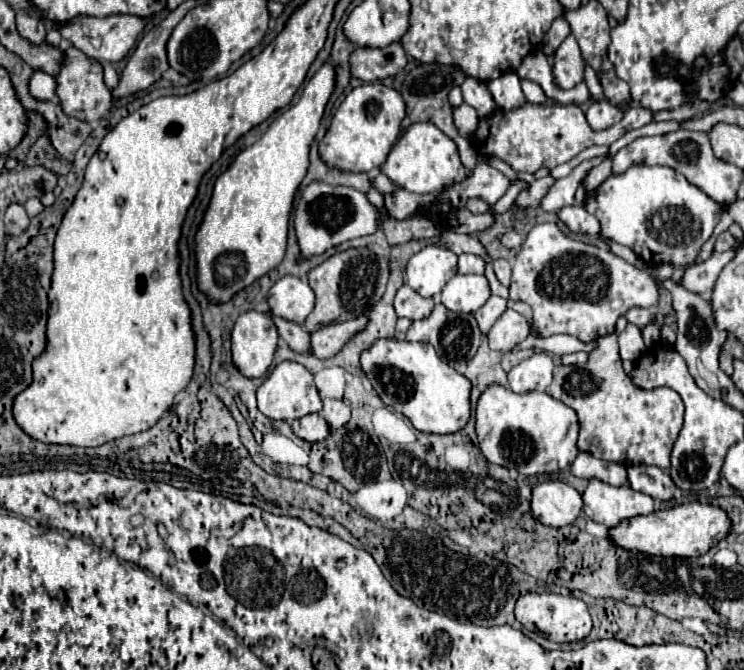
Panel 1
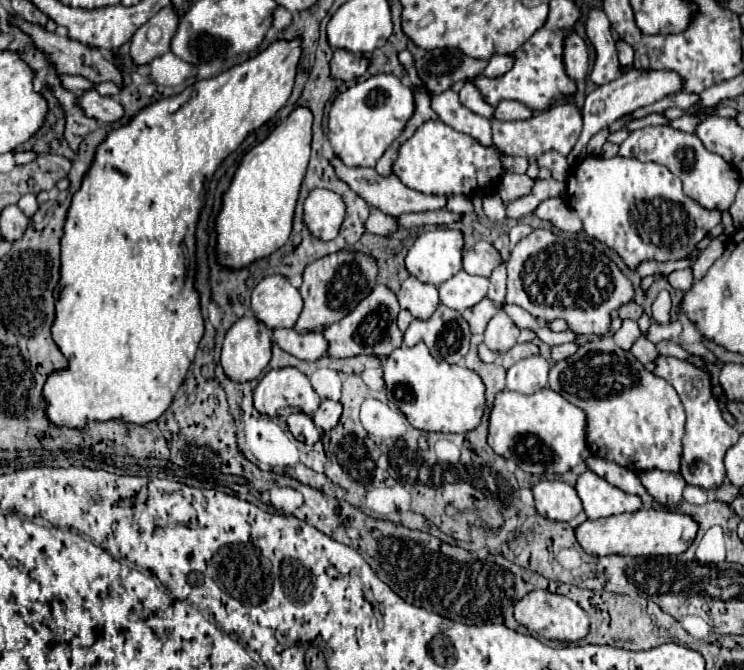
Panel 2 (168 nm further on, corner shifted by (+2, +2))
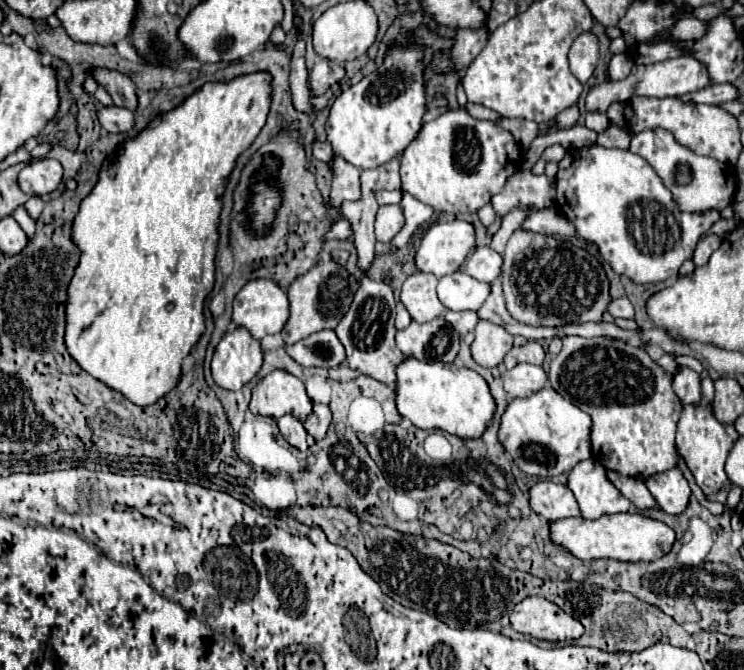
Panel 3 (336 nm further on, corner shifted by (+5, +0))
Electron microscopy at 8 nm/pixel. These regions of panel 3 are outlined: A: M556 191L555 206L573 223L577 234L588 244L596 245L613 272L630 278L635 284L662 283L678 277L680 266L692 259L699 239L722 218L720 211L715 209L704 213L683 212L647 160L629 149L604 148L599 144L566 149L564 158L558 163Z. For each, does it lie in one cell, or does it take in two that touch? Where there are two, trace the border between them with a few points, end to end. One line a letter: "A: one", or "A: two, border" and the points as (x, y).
A: one

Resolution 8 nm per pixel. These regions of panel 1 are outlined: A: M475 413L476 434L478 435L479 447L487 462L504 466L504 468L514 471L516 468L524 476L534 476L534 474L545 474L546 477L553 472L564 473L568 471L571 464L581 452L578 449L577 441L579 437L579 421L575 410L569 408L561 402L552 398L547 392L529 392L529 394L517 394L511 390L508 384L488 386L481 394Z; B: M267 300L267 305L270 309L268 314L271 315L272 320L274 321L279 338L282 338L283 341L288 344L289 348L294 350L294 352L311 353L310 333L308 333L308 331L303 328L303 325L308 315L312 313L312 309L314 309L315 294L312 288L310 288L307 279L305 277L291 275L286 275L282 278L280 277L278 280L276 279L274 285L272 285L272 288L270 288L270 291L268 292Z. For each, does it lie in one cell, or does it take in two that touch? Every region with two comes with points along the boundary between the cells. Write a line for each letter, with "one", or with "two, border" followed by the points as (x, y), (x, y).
A: one
B: two, border (271, 316), (283, 317), (302, 326)

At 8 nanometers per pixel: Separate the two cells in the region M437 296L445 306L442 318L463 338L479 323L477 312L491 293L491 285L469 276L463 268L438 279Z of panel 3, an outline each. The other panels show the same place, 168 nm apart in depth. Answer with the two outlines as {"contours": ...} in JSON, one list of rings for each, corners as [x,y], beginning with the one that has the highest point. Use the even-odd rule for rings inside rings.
{"contours":[[[[461,268],[438,279],[436,292],[448,310],[478,312],[491,293],[491,285],[469,276]]],[[[448,310],[444,311],[442,318],[449,322],[449,325],[453,326],[454,330],[460,334],[460,337],[463,338],[466,334],[471,331],[474,331],[476,324],[479,323],[477,317],[477,312],[473,311],[453,311]]]]}

